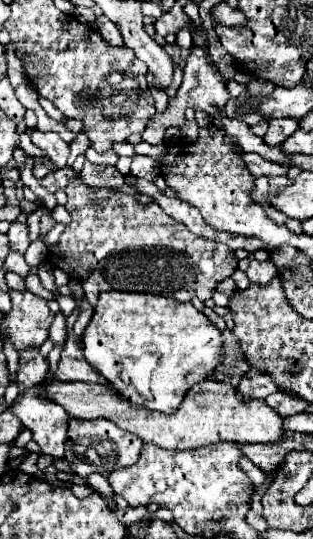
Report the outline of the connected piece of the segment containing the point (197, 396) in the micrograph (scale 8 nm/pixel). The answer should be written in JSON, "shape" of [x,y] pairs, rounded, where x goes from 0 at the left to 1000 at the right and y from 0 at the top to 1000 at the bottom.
{"shape":[[[658,705],[633,716],[607,720],[581,753],[556,768],[518,768],[473,757],[428,757],[415,742],[390,738],[345,716],[319,712],[275,712],[275,709],[153,709],[147,738],[204,753],[204,761],[230,776],[345,776],[377,787],[390,798],[435,805],[460,820],[492,820],[498,827],[562,831],[562,835],[607,835],[633,827],[658,827],[671,820],[767,820],[767,824],[856,824],[907,816],[907,772],[895,772],[875,757],[863,757],[831,738],[767,742],[760,724],[728,716],[722,709]]]}

